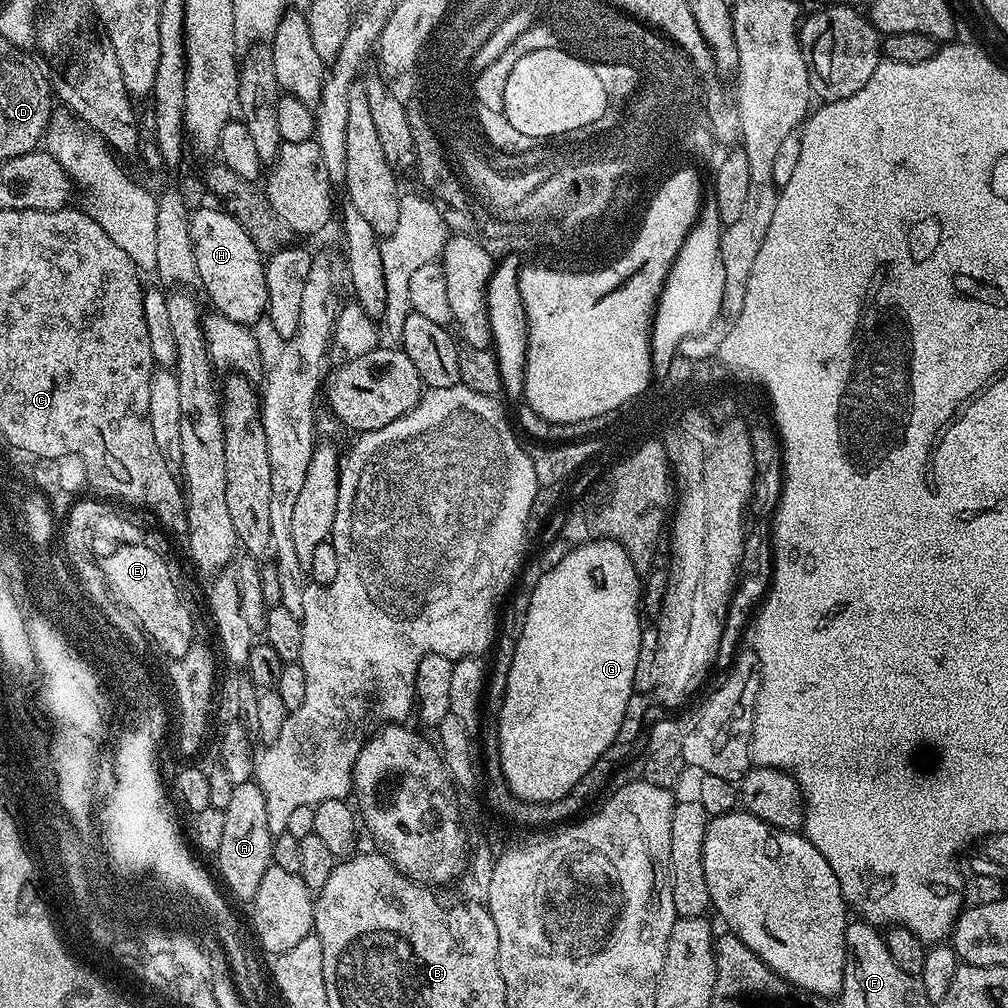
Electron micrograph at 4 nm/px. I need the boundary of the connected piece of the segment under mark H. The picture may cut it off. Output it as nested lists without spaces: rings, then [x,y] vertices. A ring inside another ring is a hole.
[[[201,206],[191,213],[188,229],[196,246],[196,265],[200,271],[200,284],[208,291],[217,313],[245,326],[265,315],[268,307],[265,261],[262,253],[250,242],[250,234],[238,226],[235,218],[219,207]]]

